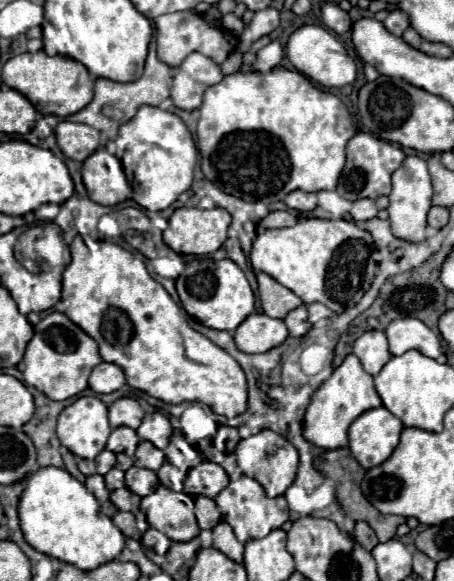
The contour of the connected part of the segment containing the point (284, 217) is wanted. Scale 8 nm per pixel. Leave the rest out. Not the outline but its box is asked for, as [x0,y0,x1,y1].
[260,212,298,228]

